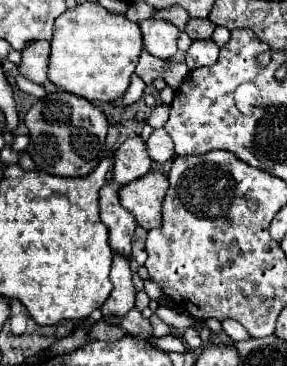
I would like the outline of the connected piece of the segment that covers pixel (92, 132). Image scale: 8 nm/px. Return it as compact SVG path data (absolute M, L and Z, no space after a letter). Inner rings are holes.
M65 91L47 93L39 99L25 115L25 125L29 129L27 153L35 161L37 169L57 175L57 177L85 177L99 161L105 157L105 135L107 119L99 107Z

